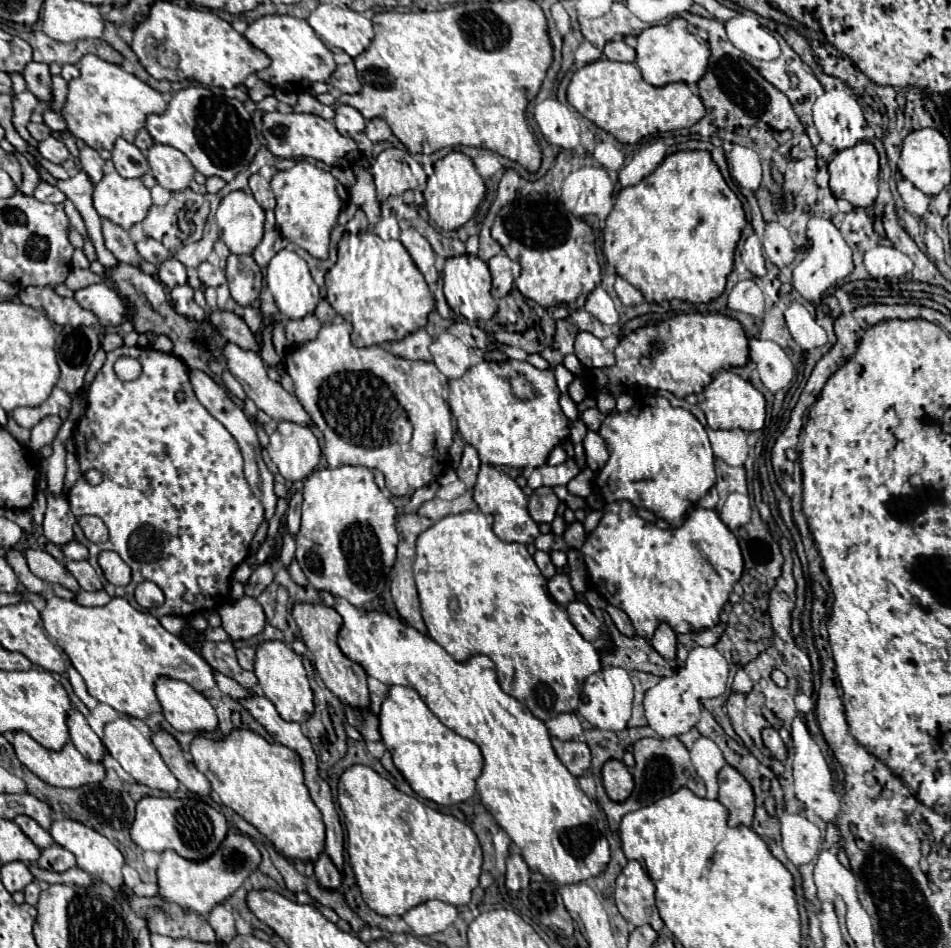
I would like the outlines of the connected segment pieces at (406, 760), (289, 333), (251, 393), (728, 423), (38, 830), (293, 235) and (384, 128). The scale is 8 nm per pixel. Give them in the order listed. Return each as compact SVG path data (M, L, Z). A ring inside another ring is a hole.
M402 685L390 687L388 697L382 703L382 711L380 711L380 733L382 733L382 741L384 741L386 749L392 753L394 765L402 771L402 775L406 777L410 787L420 797L430 799L438 805L456 805L456 803L462 803L474 795L476 777L480 775L482 763L484 763L478 745L472 743L470 739L460 737L452 729L444 727L440 723L440 719L428 709L428 705L420 699L420 695L414 689L402 687Z
M306 315L304 319L286 323L286 337L292 345L300 345L300 343L316 339L320 327L322 327L322 323L316 319L316 315Z
M226 343L224 355L228 359L230 373L240 381L240 385L246 391L246 395L256 403L258 409L262 409L264 413L268 413L276 421L292 421L292 423L298 423L298 425L304 425L304 427L312 427L314 425L312 417L308 415L308 411L304 411L302 403L292 393L288 393L278 381L270 381L270 377L266 375L266 367L264 367L264 363L262 363L258 353L244 351L244 349L240 349L234 343Z
M722 371L714 375L710 385L704 387L704 403L702 409L706 413L710 429L744 429L744 431L758 431L766 419L766 401L764 395L750 383L744 381L740 375L732 371Z
M18 815L14 819L14 823L20 827L20 831L24 831L24 835L28 835L28 839L32 839L32 843L36 843L38 849L46 849L46 847L54 845L50 833L44 831L34 819L30 819L26 815Z
M298 161L288 171L278 171L272 179L272 191L276 197L276 223L282 237L306 249L316 259L328 259L330 233L336 225L340 209L346 205L346 189L340 185L332 173L308 163Z
M370 119L370 121L366 123L364 133L368 135L368 139L370 139L372 143L388 141L388 139L390 139L390 135L392 135L392 131L390 131L388 123L384 123L384 119Z

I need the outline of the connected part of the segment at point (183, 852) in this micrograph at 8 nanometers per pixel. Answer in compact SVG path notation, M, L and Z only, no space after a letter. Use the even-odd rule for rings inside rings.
M144 797L136 805L136 819L132 823L130 835L142 851L162 853L172 849L184 859L200 861L208 859L208 855L214 855L216 847L220 847L220 843L226 839L228 821L208 801L198 797L186 797L182 801L174 797Z

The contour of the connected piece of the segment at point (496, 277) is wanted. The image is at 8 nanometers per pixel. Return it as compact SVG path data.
M496 255L488 261L488 267L492 273L492 295L496 299L508 295L514 279L520 275L520 265L508 255Z

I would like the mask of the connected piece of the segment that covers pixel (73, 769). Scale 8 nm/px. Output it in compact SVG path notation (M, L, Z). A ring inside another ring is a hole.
M16 733L14 735L14 751L18 755L18 759L42 781L54 785L54 787L82 787L88 783L100 783L104 779L104 767L102 763L94 763L88 761L74 745L66 745L62 751L48 751L44 749L40 743L36 743L30 735L26 733Z

